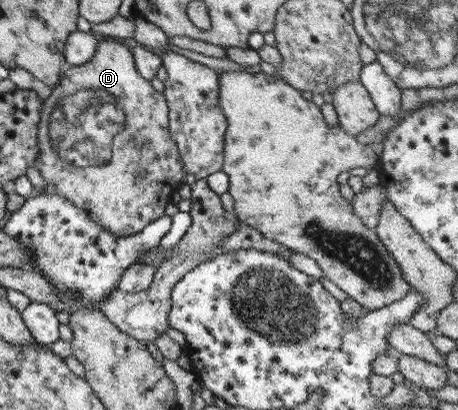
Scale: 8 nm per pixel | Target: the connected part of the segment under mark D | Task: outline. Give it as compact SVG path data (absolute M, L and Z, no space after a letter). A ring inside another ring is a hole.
M116 39L112 41L101 40L93 58L84 65L67 69L61 75L61 80L59 80L57 87L35 87L35 91L39 91L39 99L43 101L43 108L39 112L39 131L37 135L37 147L40 154L36 156L35 167L37 167L47 184L45 192L35 190L35 194L64 195L65 198L80 207L81 210L88 211L88 214L105 229L121 238L137 234L146 225L153 223L153 220L165 215L165 207L174 201L175 192L185 182L186 172L183 169L183 162L181 161L176 141L173 141L168 128L169 117L166 97L161 92L153 89L150 81L143 79L139 75L131 49L121 45Z

